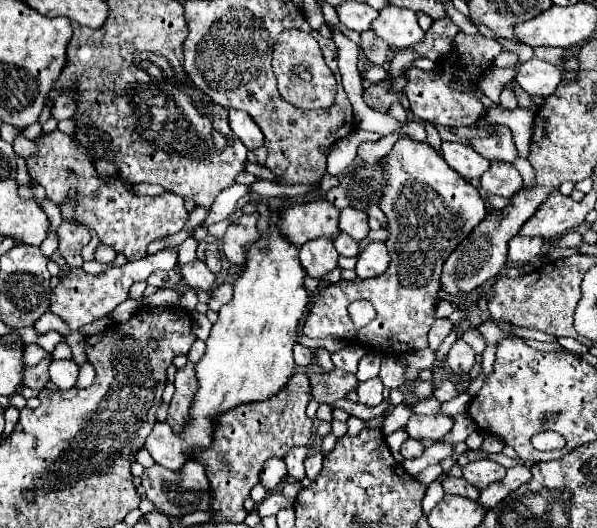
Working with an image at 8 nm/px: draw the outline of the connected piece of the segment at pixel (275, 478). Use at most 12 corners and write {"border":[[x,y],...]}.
{"border":[[282,459],[264,463],[260,481],[274,491],[286,477]]}

